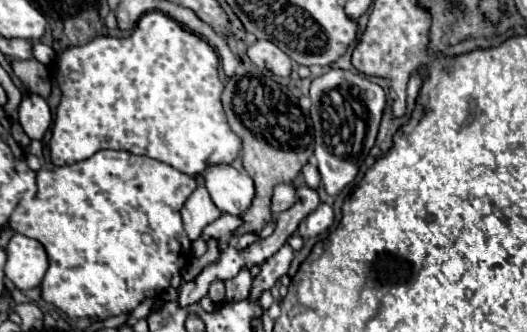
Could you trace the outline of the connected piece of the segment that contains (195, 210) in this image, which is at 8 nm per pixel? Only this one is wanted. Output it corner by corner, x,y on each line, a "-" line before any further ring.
200,185
184,203
182,209
182,223
184,223
184,231
190,237
190,241
196,241
204,227
210,225
212,221
216,221
220,217
220,209
212,203
210,195
206,193
206,189

